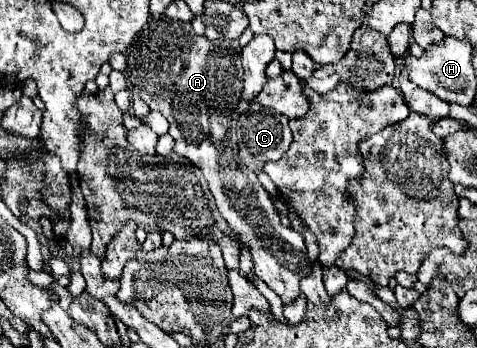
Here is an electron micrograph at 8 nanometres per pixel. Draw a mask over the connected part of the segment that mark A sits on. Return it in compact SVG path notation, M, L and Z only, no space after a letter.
M160 17L160 19L148 21L146 29L136 35L132 47L128 49L128 67L124 75L126 75L126 81L138 91L140 99L150 107L150 111L160 111L168 119L170 123L168 133L176 141L174 151L190 159L192 165L204 171L204 177L210 193L214 195L216 207L228 223L228 229L230 229L228 235L236 237L240 247L242 245L250 247L256 277L262 279L270 289L274 289L282 297L282 301L288 305L300 295L300 279L308 275L308 269L312 269L312 263L308 261L302 235L280 223L280 215L270 195L260 185L256 173L244 167L238 159L236 121L240 117L238 103L240 103L242 79L244 79L240 49L242 47L238 45L238 41L210 41L204 35L196 35L190 23L180 23L168 17Z

